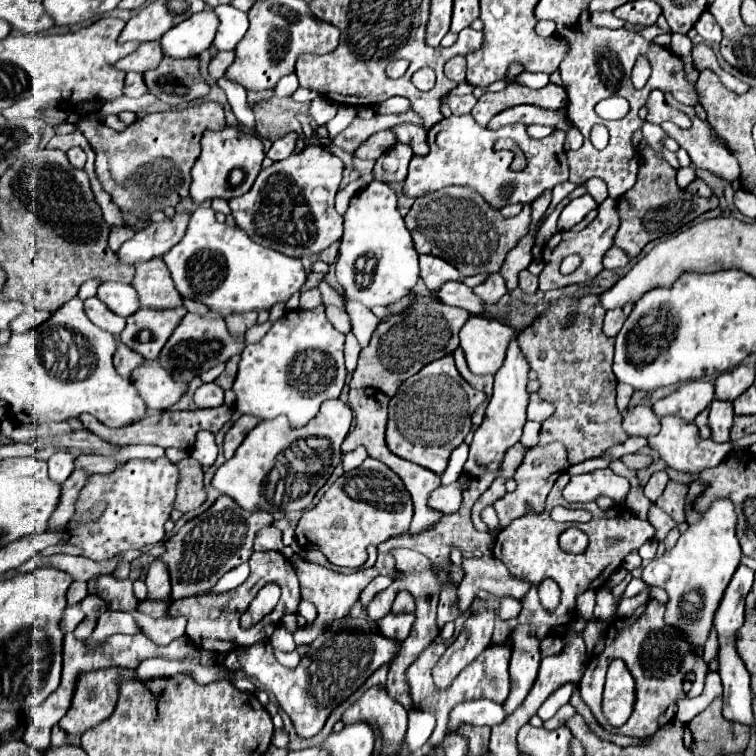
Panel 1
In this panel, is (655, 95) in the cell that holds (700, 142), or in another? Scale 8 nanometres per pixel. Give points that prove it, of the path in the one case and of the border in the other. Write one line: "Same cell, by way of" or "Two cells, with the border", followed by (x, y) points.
Two cells, with the border (661, 125), (665, 121), (670, 121), (674, 124), (677, 124), (680, 128), (690, 129), (692, 127), (692, 120), (690, 120), (690, 118)

